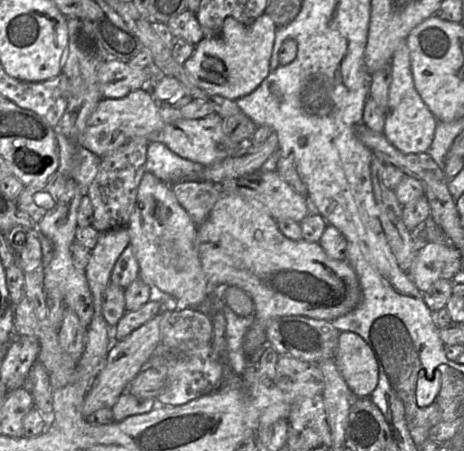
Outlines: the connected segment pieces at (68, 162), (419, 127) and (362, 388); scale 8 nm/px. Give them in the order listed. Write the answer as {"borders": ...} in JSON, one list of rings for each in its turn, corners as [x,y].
{"borders":[[[[56,133],[59,148],[60,164],[58,172],[71,176],[88,196],[88,189],[95,178],[101,159],[98,155],[89,151],[81,145],[73,148],[70,141],[61,133]]],[[[407,39],[397,48],[391,63],[392,83],[389,91],[384,135],[402,153],[418,154],[428,152],[434,140],[438,120],[415,88]]],[[[341,332],[335,360],[353,394],[369,397],[378,385],[379,366],[374,352],[365,340],[354,332]]]]}

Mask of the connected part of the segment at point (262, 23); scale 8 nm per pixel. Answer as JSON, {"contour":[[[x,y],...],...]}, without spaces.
{"contour":[[[264,13],[250,24],[226,18],[215,37],[204,37],[185,61],[184,68],[199,88],[236,101],[252,93],[270,74],[270,60],[277,26]]]}

